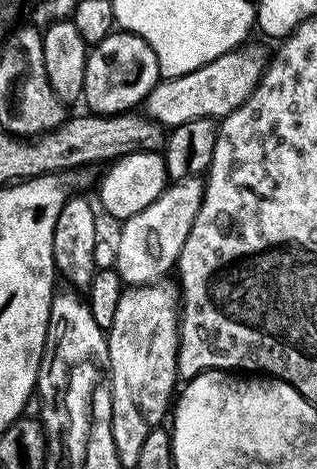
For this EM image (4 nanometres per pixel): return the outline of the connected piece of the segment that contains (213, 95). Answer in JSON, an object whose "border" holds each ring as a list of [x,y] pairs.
{"border":[[[242,46],[223,57],[195,69],[178,79],[158,81],[143,104],[143,111],[166,129],[183,125],[183,121],[224,117],[232,113],[253,92],[261,80],[267,62],[267,51],[261,47]]]}

